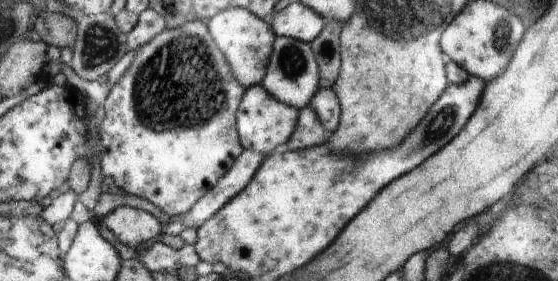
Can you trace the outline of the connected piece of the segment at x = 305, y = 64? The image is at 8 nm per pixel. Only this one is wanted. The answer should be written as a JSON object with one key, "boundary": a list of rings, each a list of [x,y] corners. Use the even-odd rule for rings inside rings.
{"boundary":[[[276,35],[261,86],[276,100],[290,104],[299,110],[304,106],[309,106],[310,100],[317,94],[319,75],[316,58],[308,43],[296,40],[296,38]]]}

